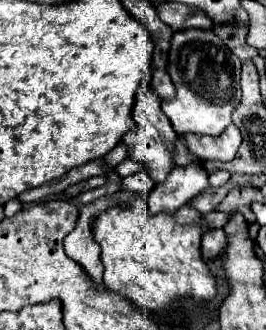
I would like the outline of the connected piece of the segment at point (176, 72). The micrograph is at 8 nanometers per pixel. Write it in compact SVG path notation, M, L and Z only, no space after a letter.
M184 29L170 39L168 75L176 85L174 101L162 101L162 111L178 135L220 135L232 123L232 111L240 103L240 59L212 29Z

